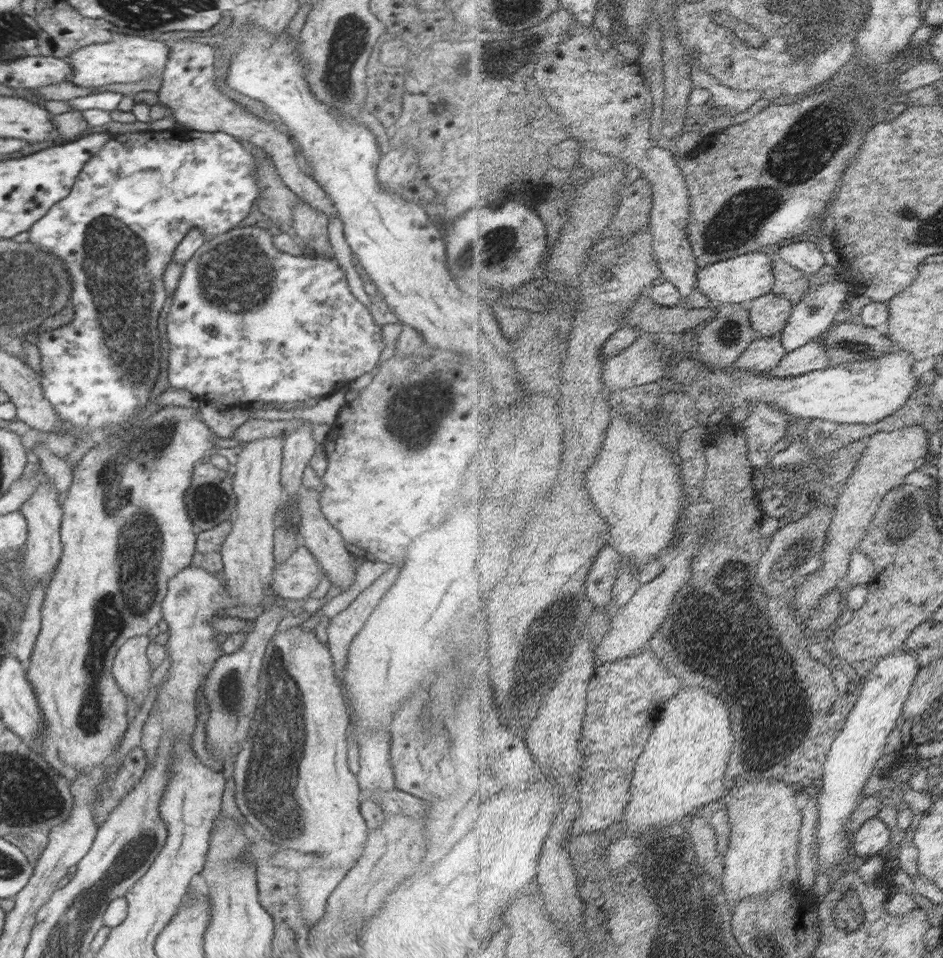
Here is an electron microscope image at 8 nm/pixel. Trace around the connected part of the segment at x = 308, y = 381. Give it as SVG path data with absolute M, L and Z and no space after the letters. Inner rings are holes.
M237 226L228 232L208 238L184 268L174 292L172 306L166 318L166 330L170 351L168 354L168 380L171 388L184 388L190 391L201 403L213 402L234 406L250 406L255 402L290 403L304 402L311 398L326 398L330 394L345 390L352 382L364 374L378 370L380 356L385 348L383 329L380 327L368 305L364 305L352 295L346 280L346 274L335 259L326 259L314 253L291 255L280 252L272 243L272 232L260 228Z

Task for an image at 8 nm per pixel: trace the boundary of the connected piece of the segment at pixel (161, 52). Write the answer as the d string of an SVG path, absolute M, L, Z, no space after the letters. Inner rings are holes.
M120 34L110 42L103 42L102 44L90 44L75 50L66 59L73 66L73 75L71 82L76 86L82 88L98 88L99 86L106 86L106 84L122 84L122 82L140 82L143 78L149 76L163 76L165 62L167 55L170 54L171 48L166 48L166 42L159 40L152 40L148 34Z

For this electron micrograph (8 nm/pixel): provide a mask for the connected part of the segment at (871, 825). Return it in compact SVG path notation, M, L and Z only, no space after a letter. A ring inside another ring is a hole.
M874 818L867 821L852 842L852 848L860 856L869 856L882 854L888 851L892 845L892 830L882 818Z

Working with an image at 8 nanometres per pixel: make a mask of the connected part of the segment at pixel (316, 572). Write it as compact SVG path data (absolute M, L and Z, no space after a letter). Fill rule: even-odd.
M306 546L298 548L293 556L286 559L286 563L275 567L271 576L271 594L291 604L310 597L324 574L323 568Z

